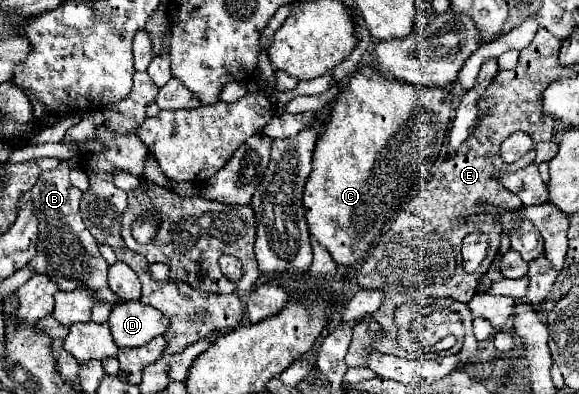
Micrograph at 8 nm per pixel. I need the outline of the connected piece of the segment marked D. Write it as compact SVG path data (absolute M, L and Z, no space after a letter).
M120 302L108 318L112 338L118 348L134 348L148 344L154 336L168 330L168 318L152 306L140 302Z

